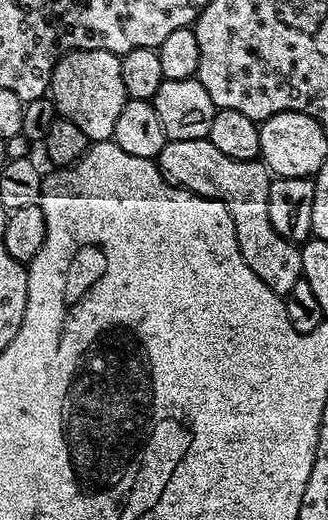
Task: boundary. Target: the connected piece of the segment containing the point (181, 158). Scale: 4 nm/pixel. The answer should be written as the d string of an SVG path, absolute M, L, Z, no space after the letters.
M167 140L162 150L157 153L159 172L168 182L176 188L185 188L188 192L205 197L206 200L219 200L227 207L233 218L233 226L237 234L237 246L241 250L241 258L257 274L265 286L269 286L275 292L285 294L297 286L297 282L303 278L301 266L300 245L291 244L277 230L273 230L273 222L269 222L269 186L273 179L272 173L267 171L267 165L259 160L238 160L229 158L229 154L221 154L217 146L213 146L211 140Z

